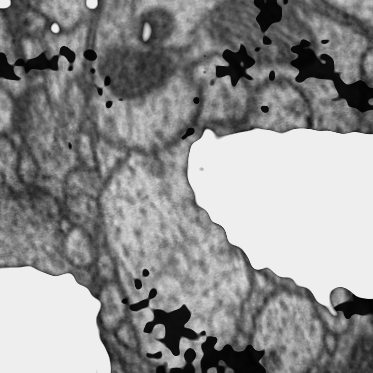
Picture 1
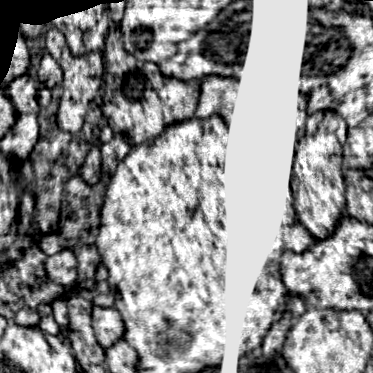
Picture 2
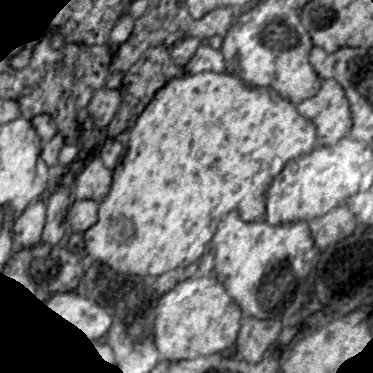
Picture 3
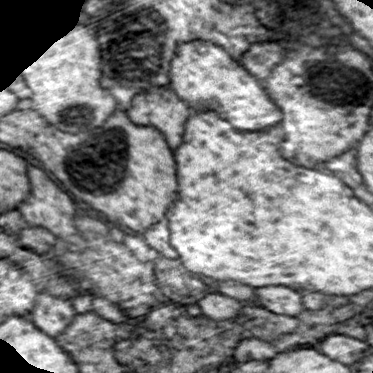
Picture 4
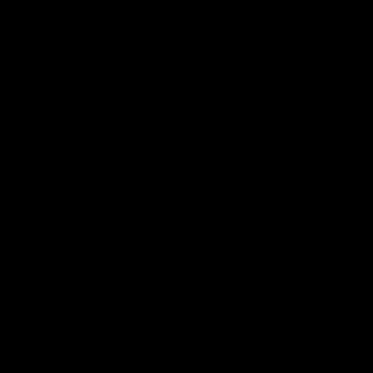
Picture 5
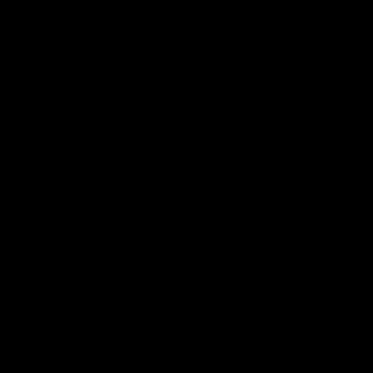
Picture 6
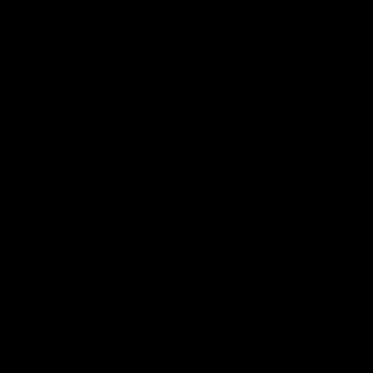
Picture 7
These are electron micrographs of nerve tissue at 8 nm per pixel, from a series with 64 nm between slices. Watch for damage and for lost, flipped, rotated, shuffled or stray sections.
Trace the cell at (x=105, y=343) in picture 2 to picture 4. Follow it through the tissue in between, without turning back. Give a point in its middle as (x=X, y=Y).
(x=281, y=298)

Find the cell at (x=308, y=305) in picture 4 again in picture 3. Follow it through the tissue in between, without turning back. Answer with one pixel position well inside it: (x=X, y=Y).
(x=84, y=214)

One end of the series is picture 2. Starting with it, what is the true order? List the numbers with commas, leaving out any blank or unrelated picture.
2, 3, 1, 4

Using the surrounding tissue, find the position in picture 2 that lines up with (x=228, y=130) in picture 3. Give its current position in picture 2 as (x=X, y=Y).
(x=174, y=188)

